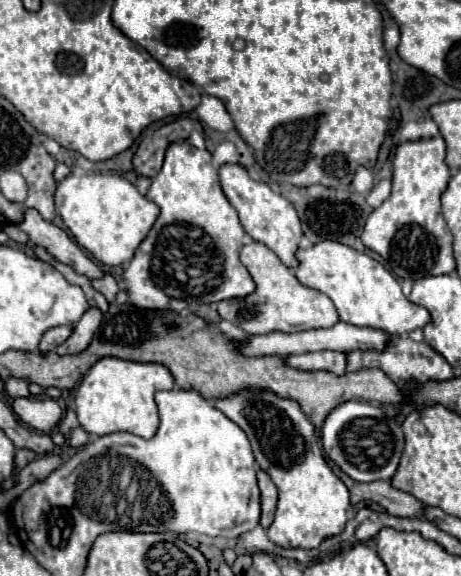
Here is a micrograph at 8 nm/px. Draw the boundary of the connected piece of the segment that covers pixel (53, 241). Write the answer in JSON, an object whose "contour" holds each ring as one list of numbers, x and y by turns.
{"contour":[[27,209,23,223,19,223,19,229,29,235,31,243,45,247,55,259,73,267,79,275,87,275,91,281,105,275,103,269,93,263,63,229,45,221,39,213,35,213,35,209]]}

